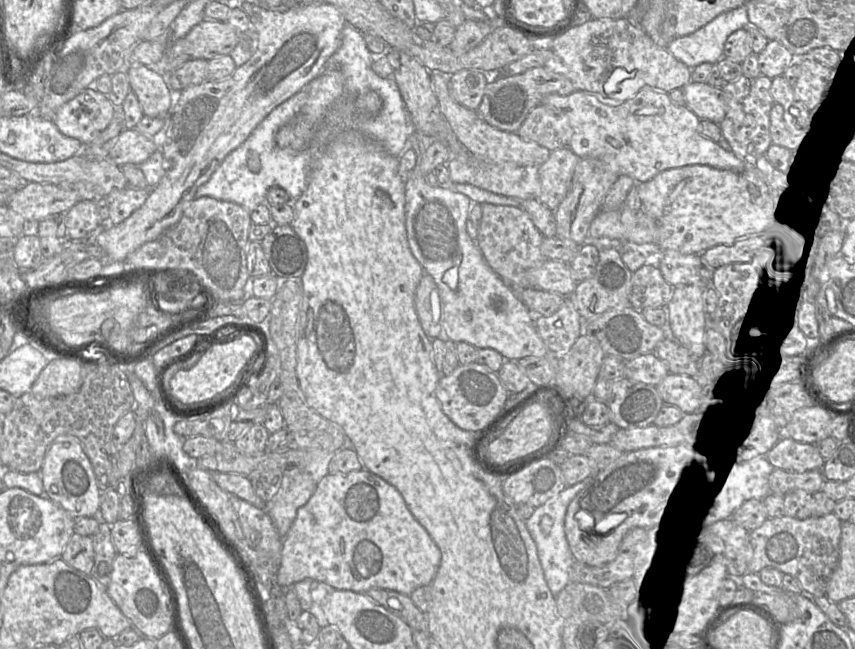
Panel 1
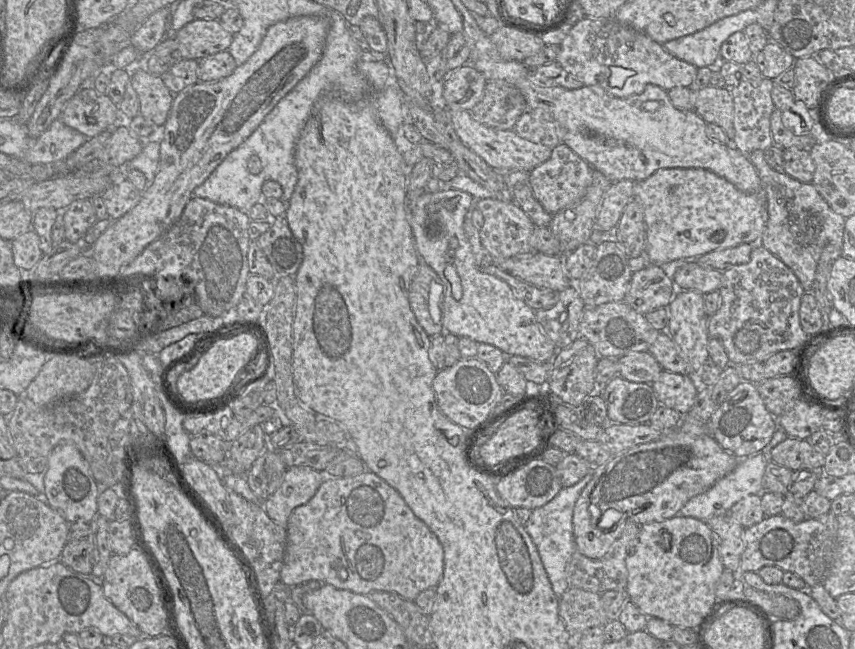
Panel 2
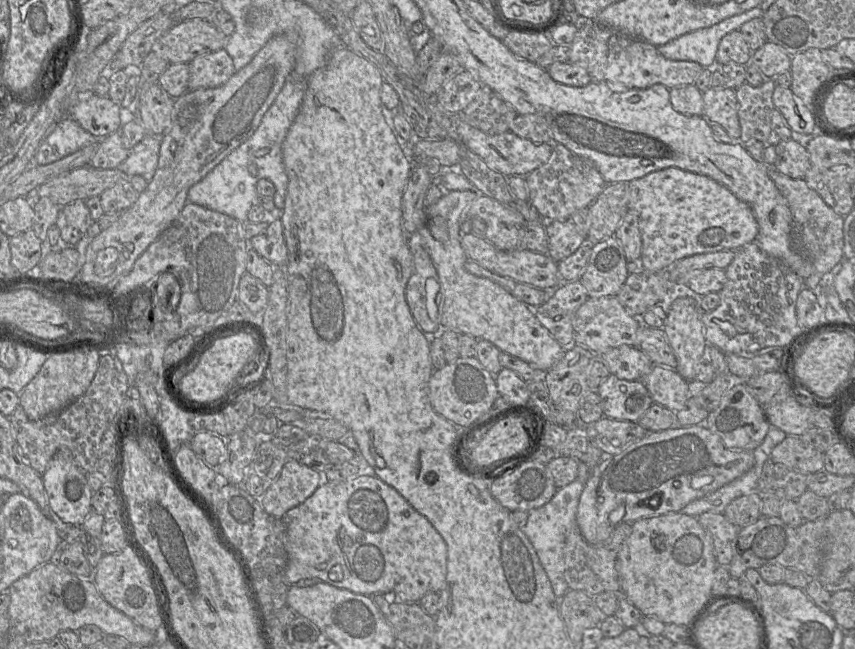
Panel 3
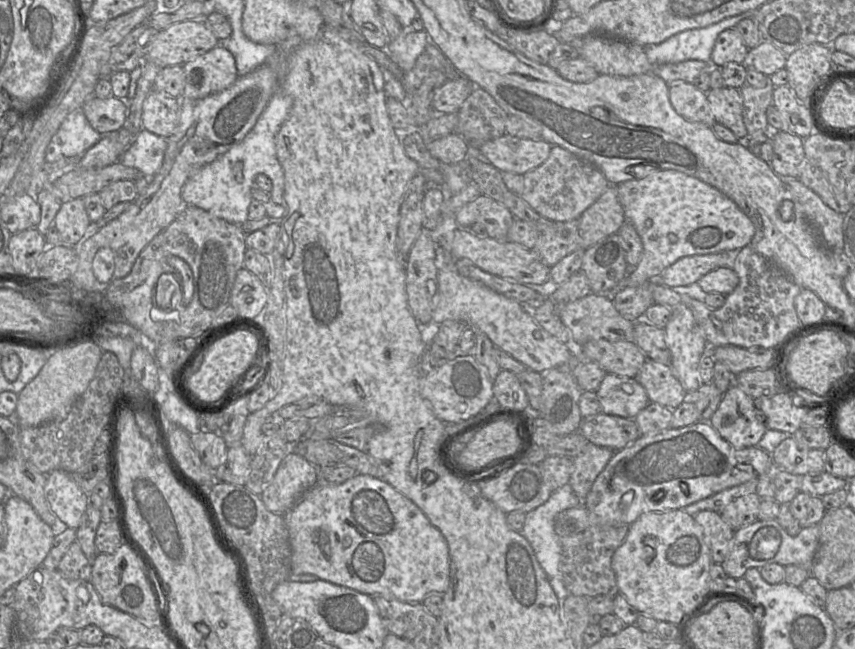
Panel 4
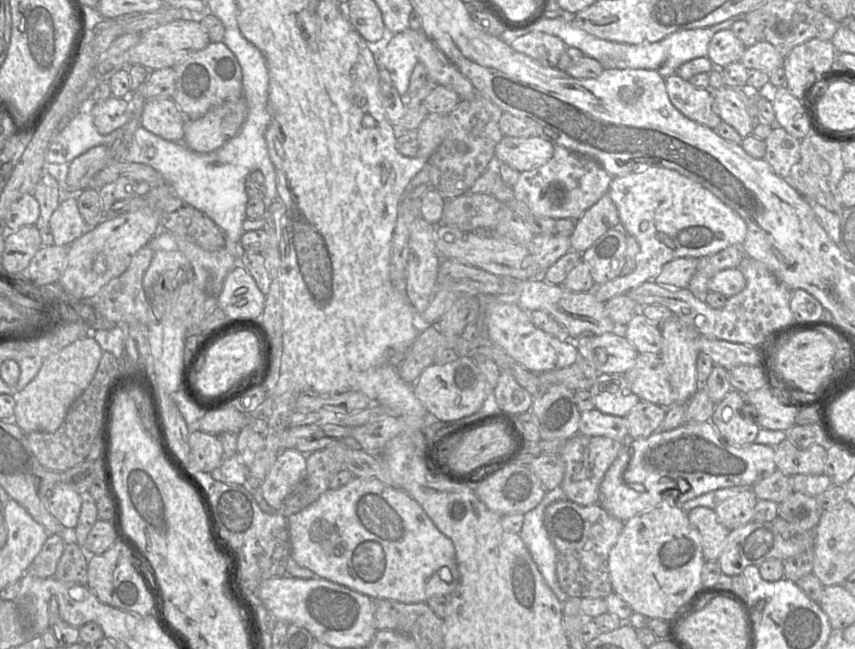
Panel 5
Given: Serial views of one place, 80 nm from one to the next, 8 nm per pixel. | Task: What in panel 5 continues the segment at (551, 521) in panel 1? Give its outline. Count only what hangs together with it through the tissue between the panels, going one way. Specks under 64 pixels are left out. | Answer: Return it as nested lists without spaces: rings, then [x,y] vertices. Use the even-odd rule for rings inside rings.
[[[560,486],[547,491],[541,502],[524,514],[523,526],[519,535],[547,585],[558,600],[564,602],[569,596],[559,585],[556,573],[557,550],[544,525],[546,507],[559,500],[568,500]]]

